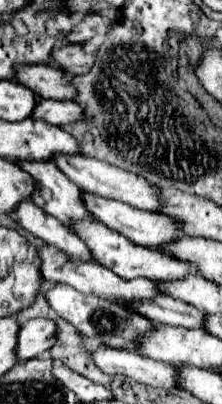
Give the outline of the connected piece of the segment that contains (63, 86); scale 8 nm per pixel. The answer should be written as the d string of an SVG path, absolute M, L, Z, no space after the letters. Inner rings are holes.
M28 65L16 69L16 79L44 99L74 99L76 87L72 87L70 75L64 75L60 67Z

